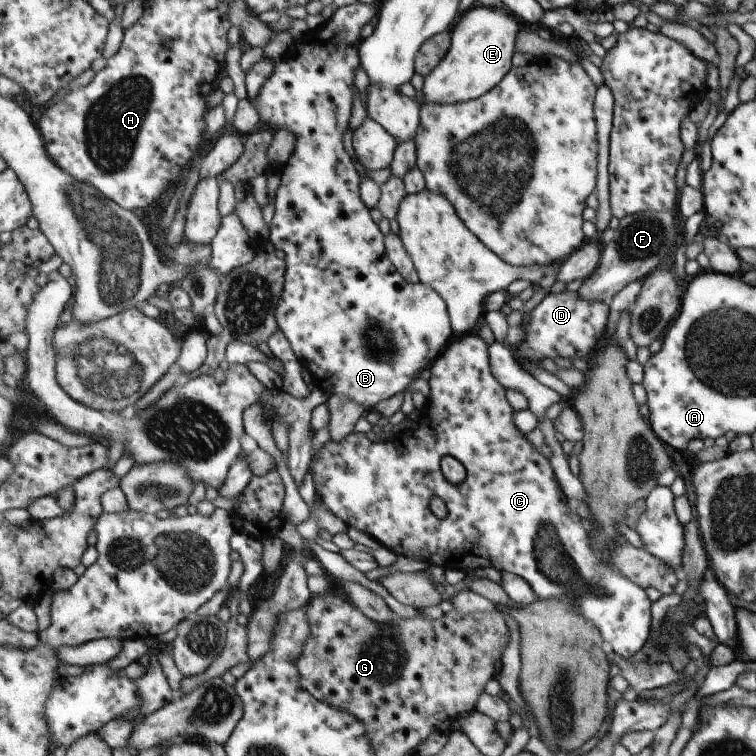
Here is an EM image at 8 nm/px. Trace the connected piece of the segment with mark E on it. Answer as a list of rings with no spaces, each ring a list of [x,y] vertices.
[[[474,4],[455,22],[451,52],[441,64],[424,77],[421,104],[455,104],[481,98],[495,89],[513,66],[513,54],[518,50],[519,33],[525,27],[507,6]]]

